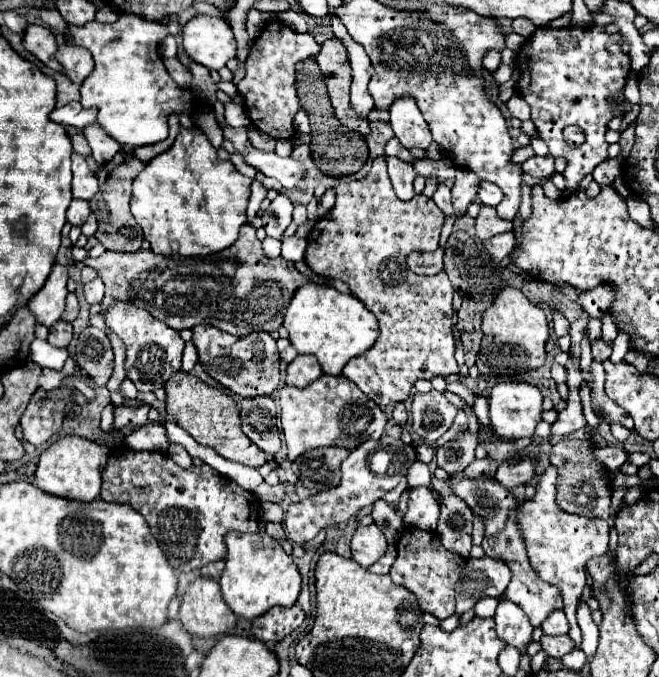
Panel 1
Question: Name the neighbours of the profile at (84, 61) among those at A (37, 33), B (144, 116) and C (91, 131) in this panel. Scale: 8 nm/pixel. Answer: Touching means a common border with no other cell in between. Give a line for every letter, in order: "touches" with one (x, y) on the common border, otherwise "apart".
A: touches (58, 60)
B: touches (92, 57)
C: apart

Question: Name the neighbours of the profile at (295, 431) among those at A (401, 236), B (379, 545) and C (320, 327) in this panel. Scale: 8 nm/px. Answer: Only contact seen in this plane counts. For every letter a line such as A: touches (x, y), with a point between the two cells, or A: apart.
A: touches (361, 390)
B: apart
C: touches (330, 374)

